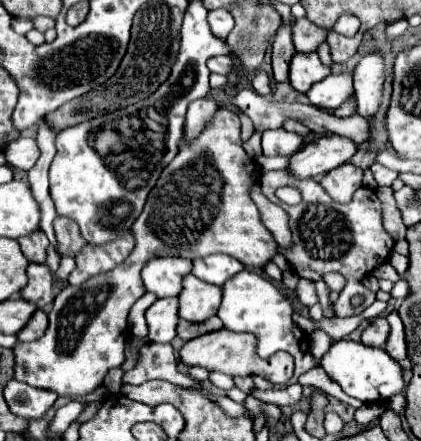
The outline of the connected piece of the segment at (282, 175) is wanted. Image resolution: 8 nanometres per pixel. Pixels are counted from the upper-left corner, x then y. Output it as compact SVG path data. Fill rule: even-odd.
M272 170L272 172L262 174L262 194L268 200L280 204L290 216L292 248L282 250L282 254L286 256L286 260L290 262L294 272L300 278L308 278L308 280L318 280L326 272L332 272L332 270L340 272L346 278L346 286L340 292L338 304L334 306L334 314L338 318L362 314L362 310L366 310L376 300L376 294L372 290L368 290L362 284L362 280L366 276L370 276L376 266L384 264L394 248L392 236L382 226L382 208L380 208L376 190L360 186L360 190L354 192L354 196L348 204L340 204L340 202L332 200L330 194L314 178L300 180L300 178L294 178L288 170ZM280 186L298 188L302 192L302 202L298 206L288 206L288 204L280 202L274 194L276 188L280 188ZM354 294L362 294L366 298L362 308L350 306L350 298Z

